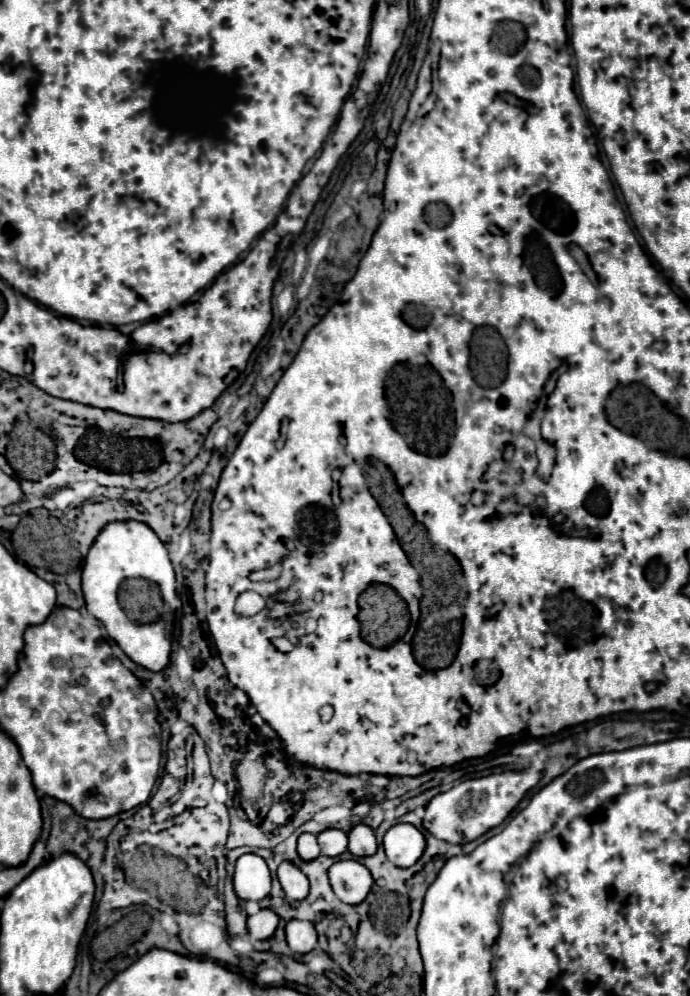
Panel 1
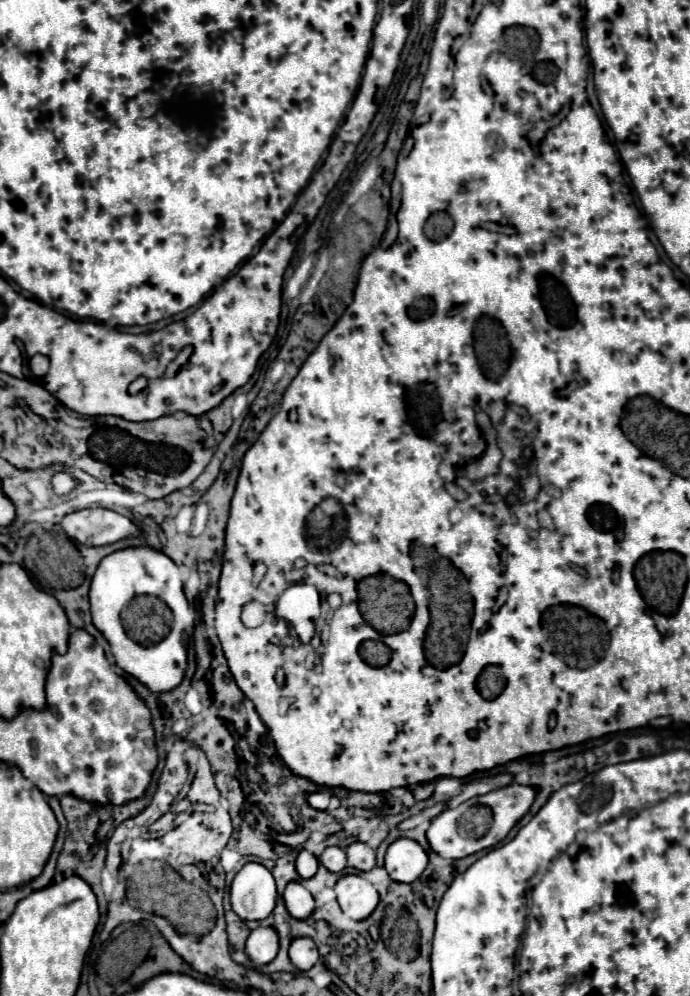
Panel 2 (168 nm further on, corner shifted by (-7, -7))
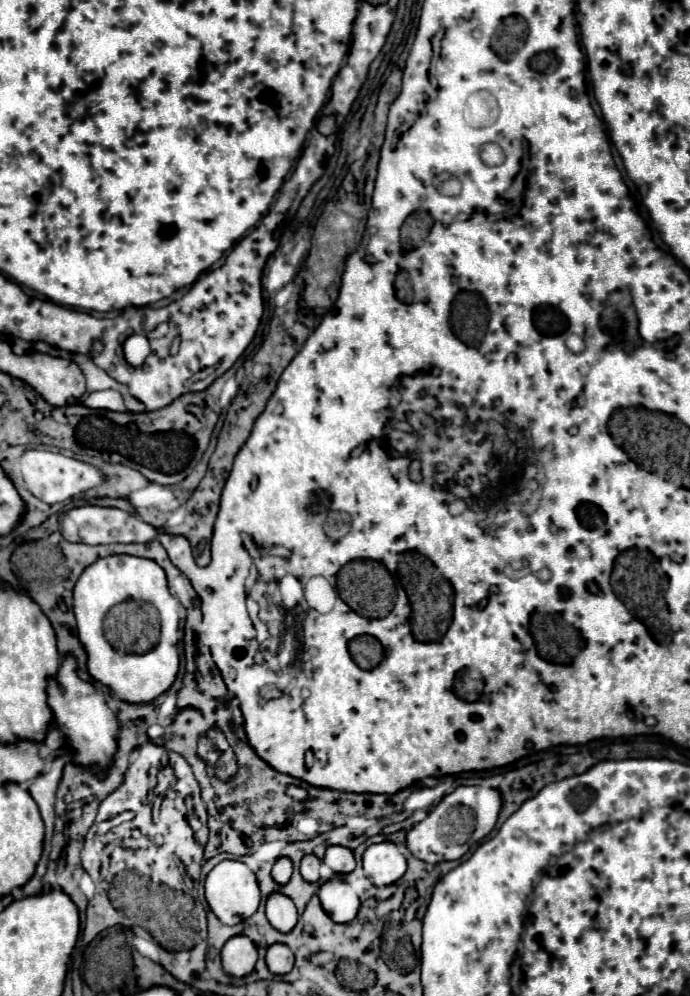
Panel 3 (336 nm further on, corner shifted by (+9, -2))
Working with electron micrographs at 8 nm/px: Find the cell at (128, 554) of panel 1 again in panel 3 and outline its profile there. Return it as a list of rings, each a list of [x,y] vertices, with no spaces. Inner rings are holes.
[[[118,554],[106,556],[94,562],[84,570],[73,589],[73,612],[78,622],[78,640],[86,650],[86,666],[90,676],[106,686],[124,702],[154,702],[160,694],[164,694],[176,680],[180,670],[180,654],[178,654],[178,628],[181,623],[182,598],[170,594],[166,584],[164,570],[146,558]],[[124,598],[144,598],[154,604],[162,616],[162,636],[156,648],[146,652],[144,656],[124,656],[118,654],[104,638],[102,620],[106,612],[116,604],[124,602]]]

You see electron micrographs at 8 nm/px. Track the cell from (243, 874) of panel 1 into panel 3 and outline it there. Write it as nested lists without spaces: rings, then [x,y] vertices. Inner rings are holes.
[[[224,860],[218,866],[214,866],[210,874],[206,876],[204,890],[206,890],[206,900],[208,900],[210,910],[216,914],[220,922],[228,926],[240,924],[244,922],[244,918],[250,918],[258,910],[258,904],[260,904],[260,888],[258,888],[256,876],[248,870],[246,864],[238,860]]]

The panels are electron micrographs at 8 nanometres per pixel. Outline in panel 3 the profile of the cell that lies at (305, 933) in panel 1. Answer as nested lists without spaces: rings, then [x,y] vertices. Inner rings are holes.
[[[272,944],[266,952],[266,964],[272,974],[288,974],[294,966],[294,954],[284,944]]]

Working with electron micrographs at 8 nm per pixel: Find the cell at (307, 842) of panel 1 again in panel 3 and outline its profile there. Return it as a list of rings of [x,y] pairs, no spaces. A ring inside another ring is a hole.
[[[278,858],[276,864],[272,866],[272,880],[280,886],[284,886],[292,876],[292,862],[290,858]]]

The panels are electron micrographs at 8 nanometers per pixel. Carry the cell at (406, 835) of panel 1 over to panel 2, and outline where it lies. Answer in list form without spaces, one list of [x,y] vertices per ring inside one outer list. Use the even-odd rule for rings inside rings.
[[[400,837],[386,851],[386,871],[392,879],[402,883],[416,881],[428,865],[426,849],[414,841]]]

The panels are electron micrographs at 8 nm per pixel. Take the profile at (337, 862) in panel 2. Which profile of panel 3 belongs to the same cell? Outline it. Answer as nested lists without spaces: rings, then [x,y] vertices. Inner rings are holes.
[[[310,854],[310,856],[304,856],[302,862],[300,862],[300,874],[306,882],[318,882],[318,868],[320,868],[320,860]]]

